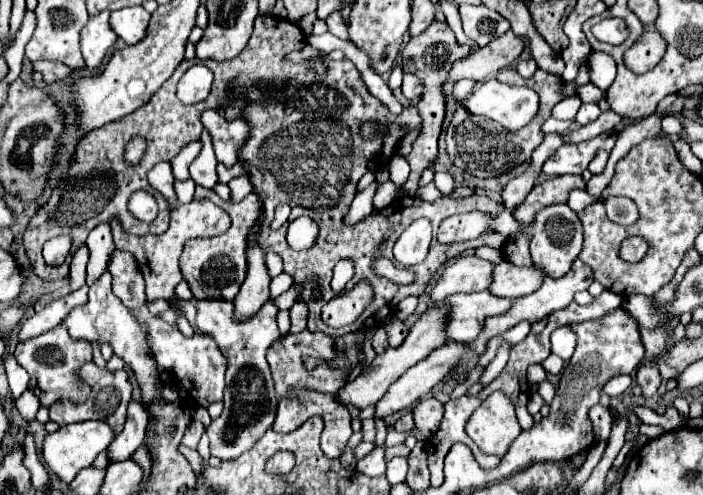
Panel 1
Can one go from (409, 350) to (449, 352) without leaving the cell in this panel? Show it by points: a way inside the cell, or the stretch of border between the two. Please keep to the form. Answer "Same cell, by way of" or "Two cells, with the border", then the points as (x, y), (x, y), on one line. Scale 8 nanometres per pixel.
Two cells, with the border (375, 404), (380, 402), (380, 399), (386, 395), (388, 389), (408, 369), (411, 369), (416, 363), (423, 361), (434, 349), (437, 349), (447, 340)

